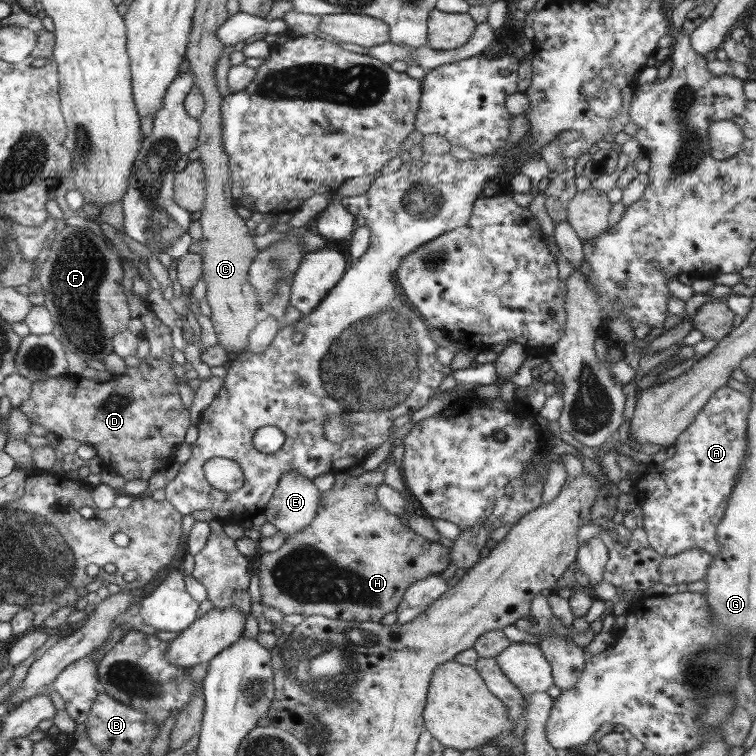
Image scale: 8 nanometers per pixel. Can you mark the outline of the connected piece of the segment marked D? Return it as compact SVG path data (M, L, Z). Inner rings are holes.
M128 256L121 258L124 266L124 278L122 286L127 294L132 317L140 320L143 331L140 338L148 342L148 355L135 367L126 367L125 373L115 375L106 382L93 382L83 377L75 378L72 374L61 377L46 378L45 382L33 383L31 398L24 402L20 408L29 415L33 423L43 426L48 432L52 432L60 440L62 438L73 438L80 444L87 444L95 449L97 458L100 458L100 468L115 472L129 480L146 480L153 474L149 470L162 470L171 460L171 450L175 444L183 442L185 430L189 428L189 414L183 408L179 394L177 394L177 380L169 370L171 364L172 340L168 326L161 324L153 316L154 312L147 310L140 298L132 293L132 278L139 275L137 268L129 260Z

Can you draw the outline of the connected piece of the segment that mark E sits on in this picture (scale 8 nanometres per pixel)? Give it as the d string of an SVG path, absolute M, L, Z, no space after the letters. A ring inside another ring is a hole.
M294 472L283 474L271 500L263 510L263 516L269 524L273 524L283 534L283 538L287 539L301 532L312 522L319 508L320 493L320 490L317 490L317 487L313 486L312 481L308 478L303 478Z

